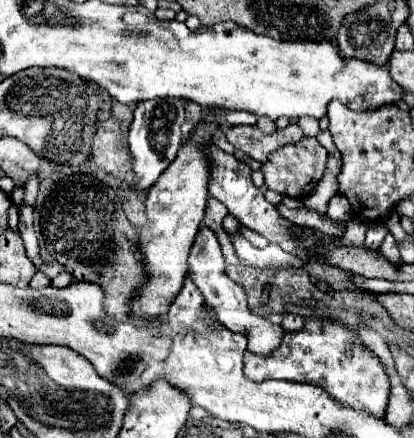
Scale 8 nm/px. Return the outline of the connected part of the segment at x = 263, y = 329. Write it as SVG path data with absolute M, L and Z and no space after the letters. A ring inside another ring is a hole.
M201 224L201 230L199 230L199 234L195 238L195 244L191 248L189 270L191 270L193 282L197 284L201 294L205 296L207 306L215 312L219 322L225 324L229 330L237 330L237 332L243 332L247 336L247 340L249 340L247 350L249 352L259 354L259 356L267 356L267 354L271 354L279 346L279 342L285 336L285 330L281 326L277 326L277 324L273 324L273 322L269 322L269 320L249 312L249 308L247 308L247 294L245 294L245 290L237 282L233 282L225 274L225 258L221 254L219 242L217 242L215 234L205 224Z

